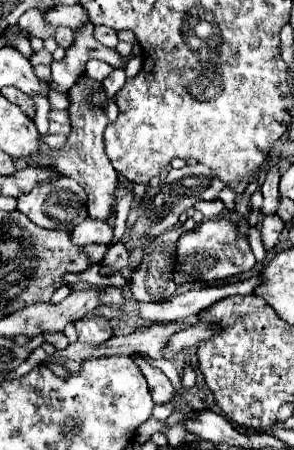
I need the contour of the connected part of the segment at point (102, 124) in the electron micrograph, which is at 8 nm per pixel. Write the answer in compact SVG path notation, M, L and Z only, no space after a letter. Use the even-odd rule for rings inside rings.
M81 75L75 85L67 91L69 95L69 115L71 115L71 133L67 139L67 145L59 151L51 149L51 163L55 167L61 167L63 175L73 177L87 193L89 201L87 201L87 209L89 209L89 217L97 219L97 221L107 221L111 217L111 209L115 203L115 191L113 191L113 183L117 183L117 173L113 171L113 165L109 163L107 155L105 155L105 145L103 145L103 131L109 123L105 109L95 105L89 95L93 91L99 91L101 83Z

